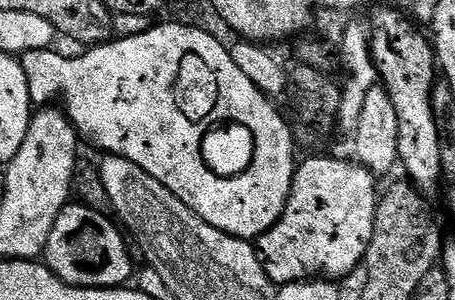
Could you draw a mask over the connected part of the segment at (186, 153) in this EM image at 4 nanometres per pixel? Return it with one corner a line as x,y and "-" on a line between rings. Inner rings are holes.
164,23
161,27
153,25
148,31
138,33
137,36
113,38
99,47
89,47
80,54
84,55
78,56
77,59
67,59
66,56
59,55
56,49
34,49
19,56
22,69
28,78
33,104
52,105
61,95
64,98
63,110
76,126
81,140
88,142
89,139
94,146
101,147
101,152
134,161
134,165
146,169
150,177
162,181
162,185
166,185
170,193
174,193
187,207
194,209
194,213
198,213
202,221
214,225
214,229
222,233
230,233
235,239
259,240
261,235
265,235
284,216
284,206
290,197
292,179
296,176
298,166
296,147
292,144
292,131
288,128
287,121
280,116
279,109
272,104
275,102
269,96
263,95
258,85
254,85
254,81
250,81
250,77
246,77
246,73
242,73
242,69
234,65
231,50
227,46
223,47
210,32
203,31
200,27
187,27
184,23

